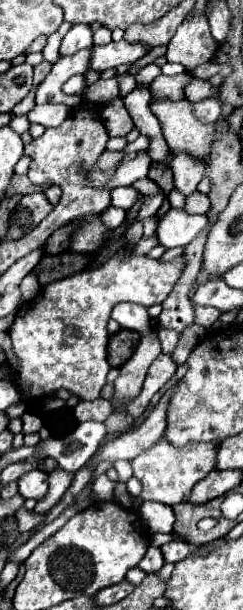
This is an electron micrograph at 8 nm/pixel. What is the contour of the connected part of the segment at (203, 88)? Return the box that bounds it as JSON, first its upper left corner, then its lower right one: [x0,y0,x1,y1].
[186,79,218,103]

